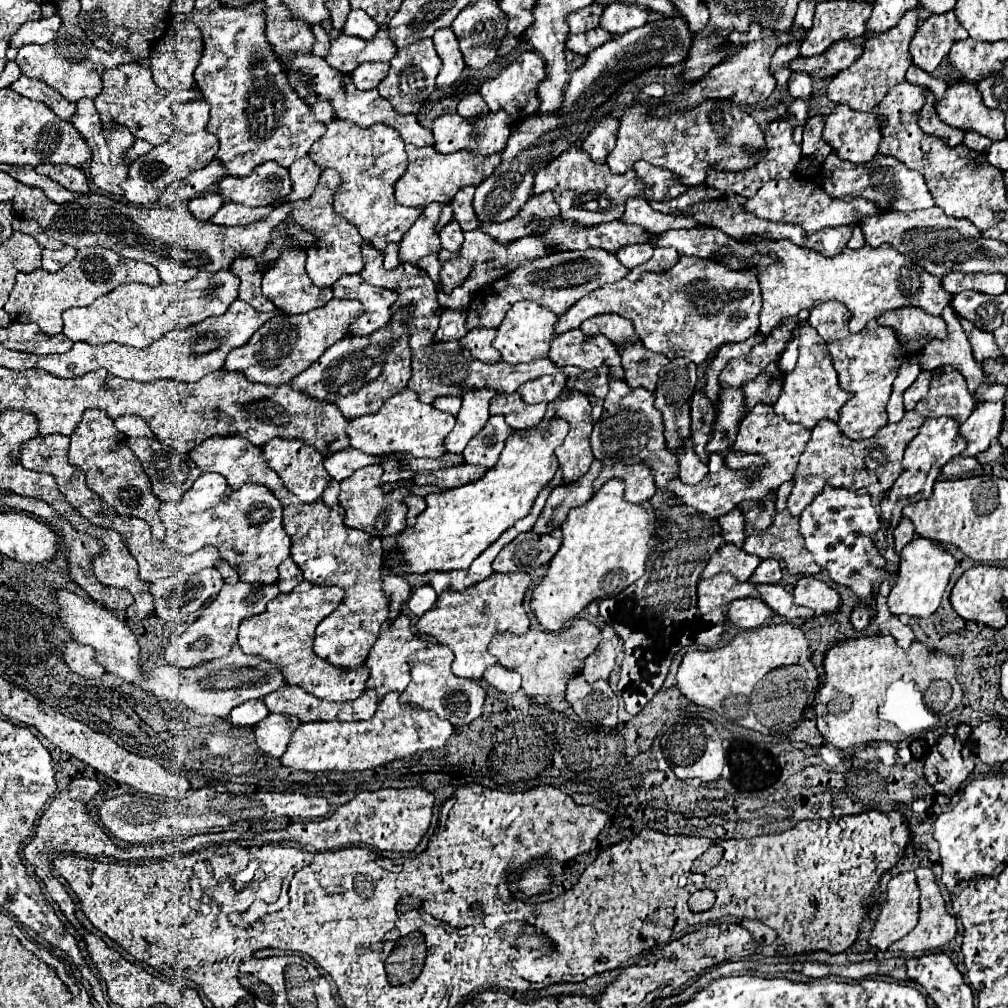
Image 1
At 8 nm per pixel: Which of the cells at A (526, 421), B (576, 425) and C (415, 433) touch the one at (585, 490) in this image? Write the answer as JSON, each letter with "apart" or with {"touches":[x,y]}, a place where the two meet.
{"A":"apart","B":{"touches":[582,475]},"C":"apart"}

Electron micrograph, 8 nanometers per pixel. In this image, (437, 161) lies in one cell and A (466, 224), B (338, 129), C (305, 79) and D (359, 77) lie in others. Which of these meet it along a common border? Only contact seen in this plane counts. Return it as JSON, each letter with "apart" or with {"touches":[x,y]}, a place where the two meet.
{"A":{"touches":[462,189]},"B":{"touches":[397,182]},"C":{"touches":[418,145]},"D":"apart"}

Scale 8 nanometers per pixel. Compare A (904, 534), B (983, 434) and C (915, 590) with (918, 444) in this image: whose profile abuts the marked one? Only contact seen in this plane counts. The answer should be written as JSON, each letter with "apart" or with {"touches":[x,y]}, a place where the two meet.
{"A":{"touches":[893,537]},"B":{"touches":[962,438]},"C":{"touches":[898,566]}}

